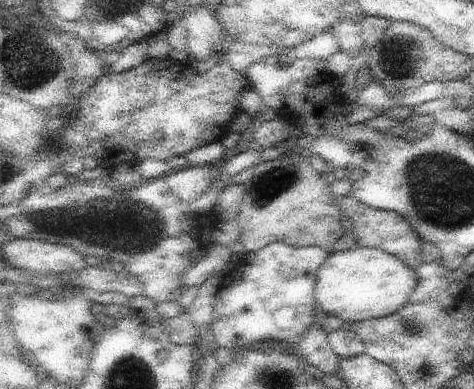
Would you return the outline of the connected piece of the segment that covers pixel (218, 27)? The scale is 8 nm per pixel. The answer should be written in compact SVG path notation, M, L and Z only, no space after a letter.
M205 4L197 9L186 6L182 16L187 26L187 47L189 53L198 61L207 60L210 55L223 52L230 46L225 30L211 8Z

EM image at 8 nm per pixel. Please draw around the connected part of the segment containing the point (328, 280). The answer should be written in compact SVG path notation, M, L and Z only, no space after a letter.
M358 246L356 249L332 252L326 259L317 274L315 299L320 312L355 323L398 312L418 284L415 270L395 254L376 247Z

